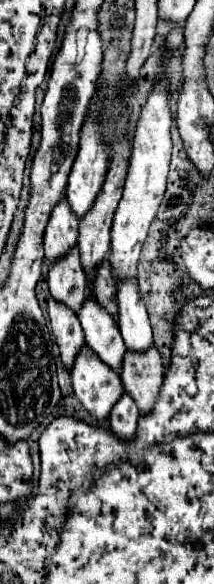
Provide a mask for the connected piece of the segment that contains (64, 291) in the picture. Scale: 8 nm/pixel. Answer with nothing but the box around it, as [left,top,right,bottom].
[48,247,86,313]

